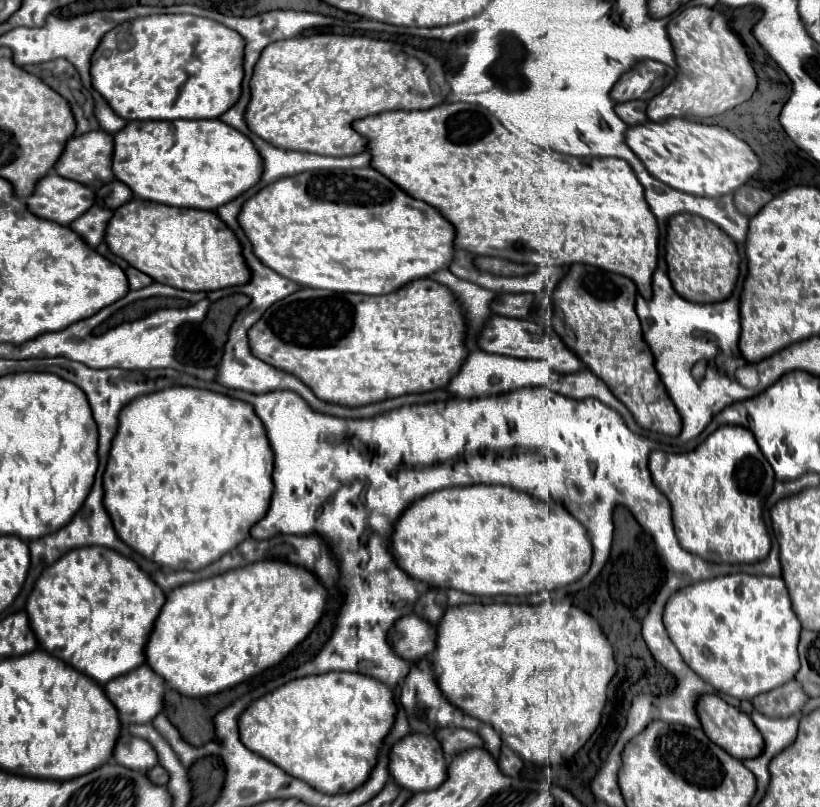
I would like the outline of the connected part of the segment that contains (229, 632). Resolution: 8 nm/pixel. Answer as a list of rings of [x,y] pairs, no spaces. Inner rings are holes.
[[[262,560],[220,576],[182,584],[166,594],[166,602],[144,648],[146,666],[162,676],[166,686],[188,698],[222,692],[278,664],[288,652],[292,652],[320,620],[326,600],[328,592],[314,574],[304,568],[286,566],[286,562]]]

